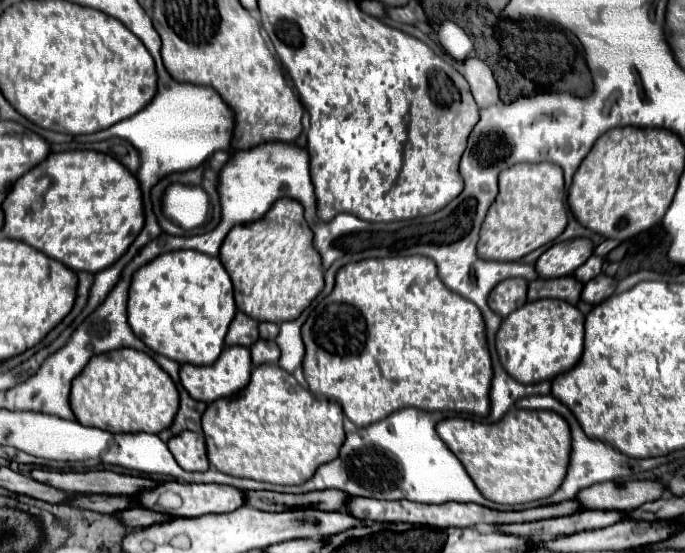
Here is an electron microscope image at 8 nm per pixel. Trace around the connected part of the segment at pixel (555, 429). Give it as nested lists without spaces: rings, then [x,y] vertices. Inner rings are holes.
[[[510,408],[496,424],[466,418],[446,418],[436,426],[438,436],[468,468],[478,490],[498,504],[528,504],[552,496],[568,472],[572,434],[568,422],[550,410]]]

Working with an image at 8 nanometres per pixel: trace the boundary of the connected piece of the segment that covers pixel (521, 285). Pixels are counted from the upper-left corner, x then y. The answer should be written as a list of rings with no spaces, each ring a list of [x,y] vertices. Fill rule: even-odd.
[[[508,278],[502,280],[488,296],[488,306],[506,318],[510,312],[520,308],[526,302],[526,292],[528,292],[528,280],[524,278]]]

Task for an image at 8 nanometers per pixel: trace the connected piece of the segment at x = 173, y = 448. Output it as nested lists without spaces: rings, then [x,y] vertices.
[[[182,432],[180,436],[174,436],[168,440],[168,448],[184,470],[206,472],[210,468],[208,454],[206,454],[206,442],[202,434]]]

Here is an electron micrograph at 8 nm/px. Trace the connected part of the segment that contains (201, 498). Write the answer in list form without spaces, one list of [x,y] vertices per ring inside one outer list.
[[[164,482],[156,490],[142,492],[138,496],[140,504],[148,510],[164,512],[170,516],[204,516],[208,512],[234,512],[246,504],[246,496],[242,490],[222,484],[180,484],[180,482]]]

